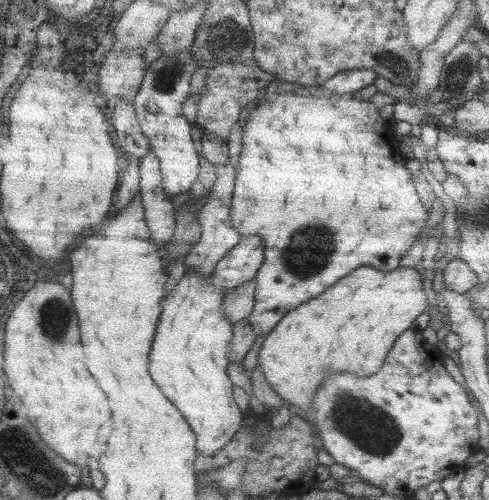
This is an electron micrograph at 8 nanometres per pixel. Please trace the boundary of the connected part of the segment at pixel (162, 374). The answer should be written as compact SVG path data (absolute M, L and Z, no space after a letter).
M184 271L184 275L174 285L170 295L164 293L164 297L160 299L161 312L157 319L150 355L148 355L148 373L152 381L158 385L162 395L168 397L168 401L186 420L195 435L195 451L200 455L214 455L222 449L239 430L243 419L243 414L232 399L233 383L225 372L229 364L227 351L232 337L232 327L227 319L223 318L222 297L224 297L224 291L212 285L211 276L200 278L196 272Z

